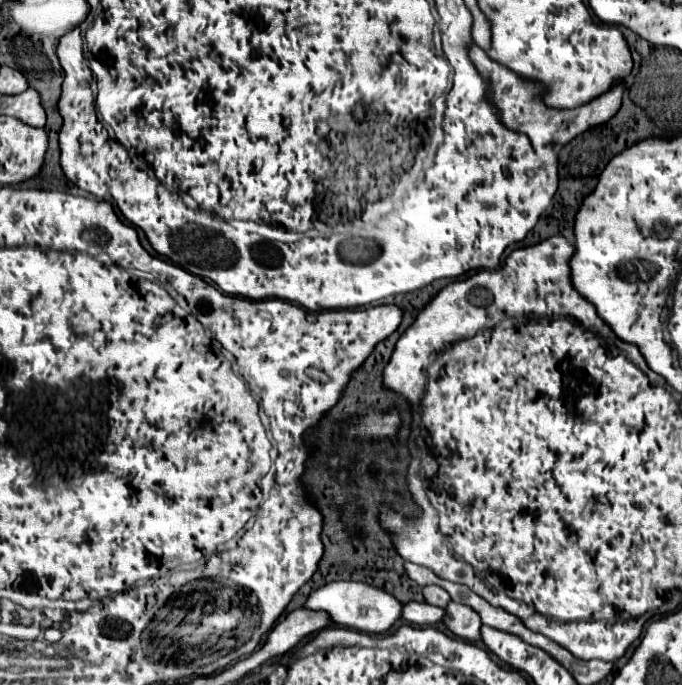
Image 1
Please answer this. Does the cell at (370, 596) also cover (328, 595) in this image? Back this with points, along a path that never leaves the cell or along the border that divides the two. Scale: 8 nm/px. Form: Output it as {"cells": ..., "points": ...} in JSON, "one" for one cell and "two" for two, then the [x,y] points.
{"cells":"one","points":[[349,600]]}

